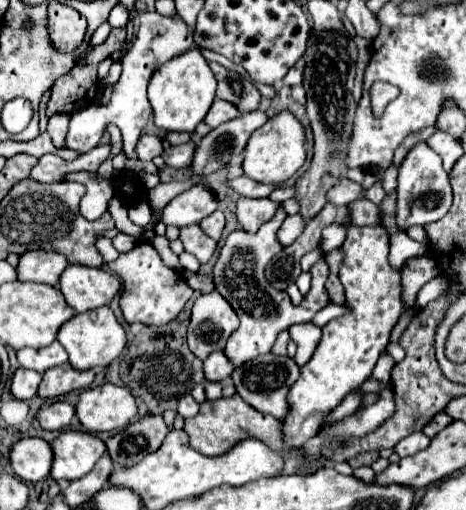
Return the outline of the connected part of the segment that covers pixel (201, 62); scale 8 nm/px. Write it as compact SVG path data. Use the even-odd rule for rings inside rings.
M188 49L186 53L164 63L148 85L148 99L152 105L154 125L164 131L178 133L194 133L196 125L204 121L216 91L216 79L208 67L208 61L202 57L198 49Z

